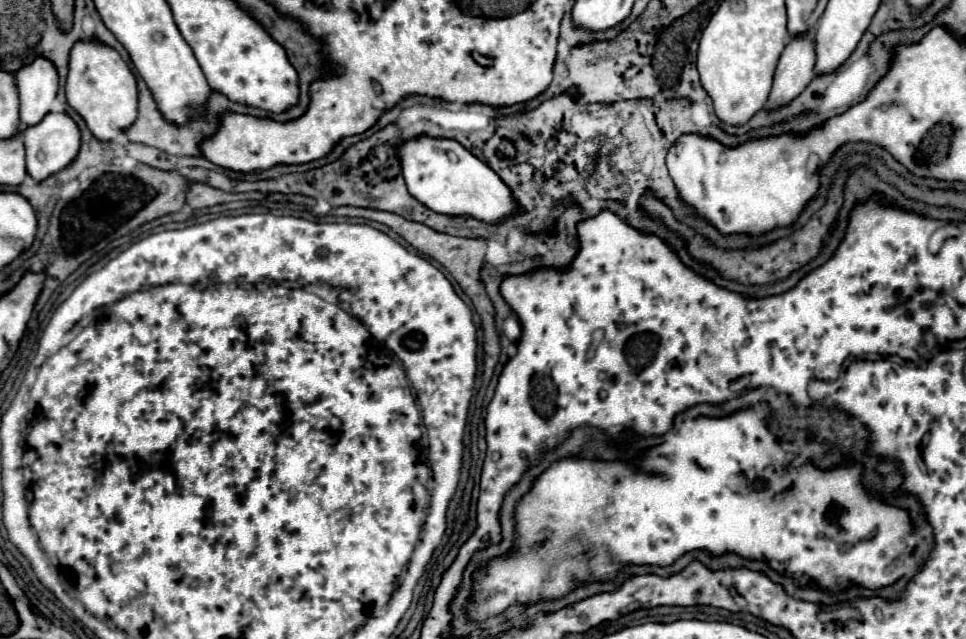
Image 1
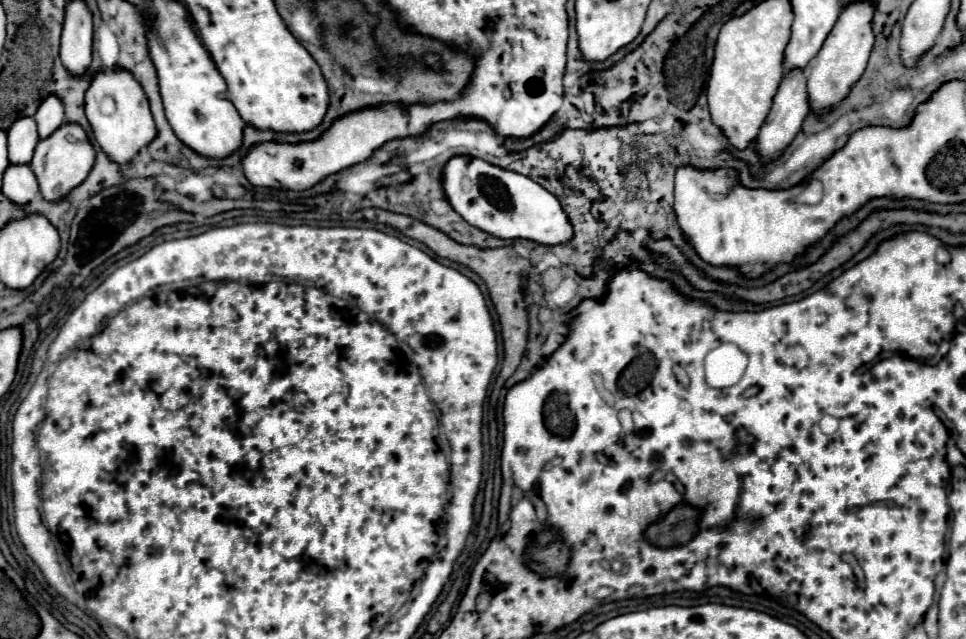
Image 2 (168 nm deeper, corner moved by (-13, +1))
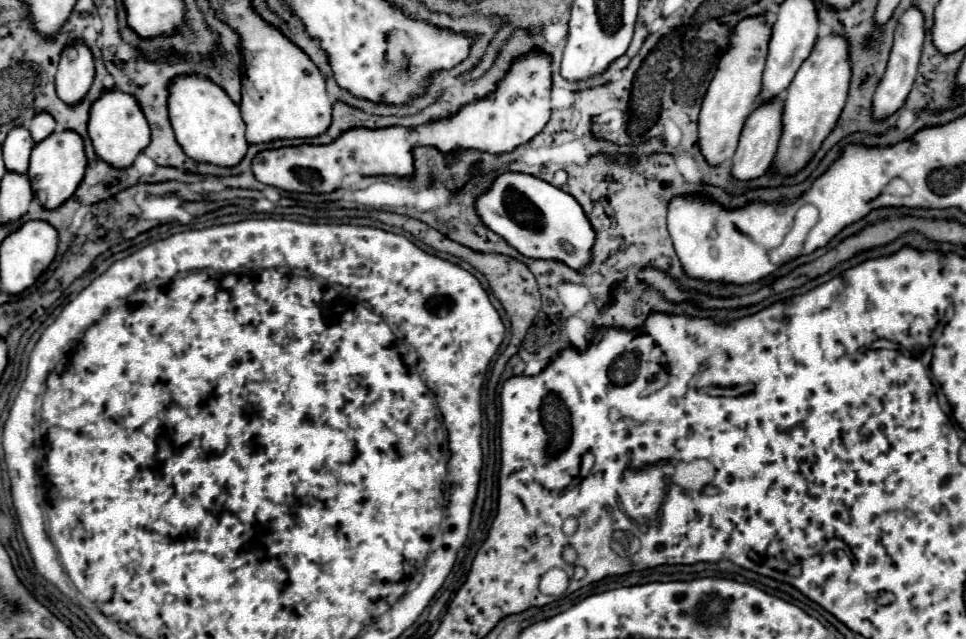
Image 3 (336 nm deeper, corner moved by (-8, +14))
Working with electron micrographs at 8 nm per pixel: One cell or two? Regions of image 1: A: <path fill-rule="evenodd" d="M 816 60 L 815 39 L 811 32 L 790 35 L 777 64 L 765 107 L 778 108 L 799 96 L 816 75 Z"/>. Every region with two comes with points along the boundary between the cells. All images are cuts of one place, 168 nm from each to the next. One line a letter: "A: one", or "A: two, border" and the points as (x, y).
A: one

